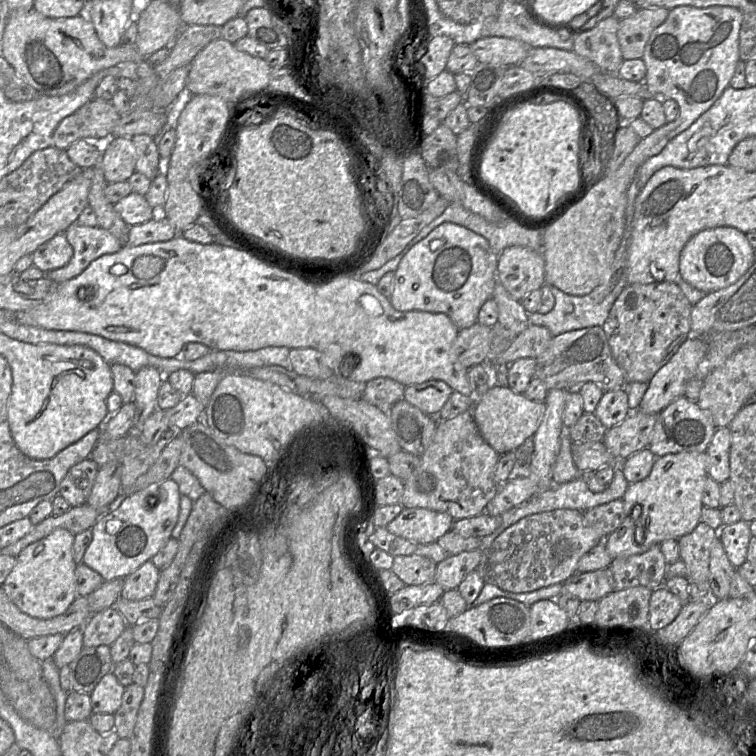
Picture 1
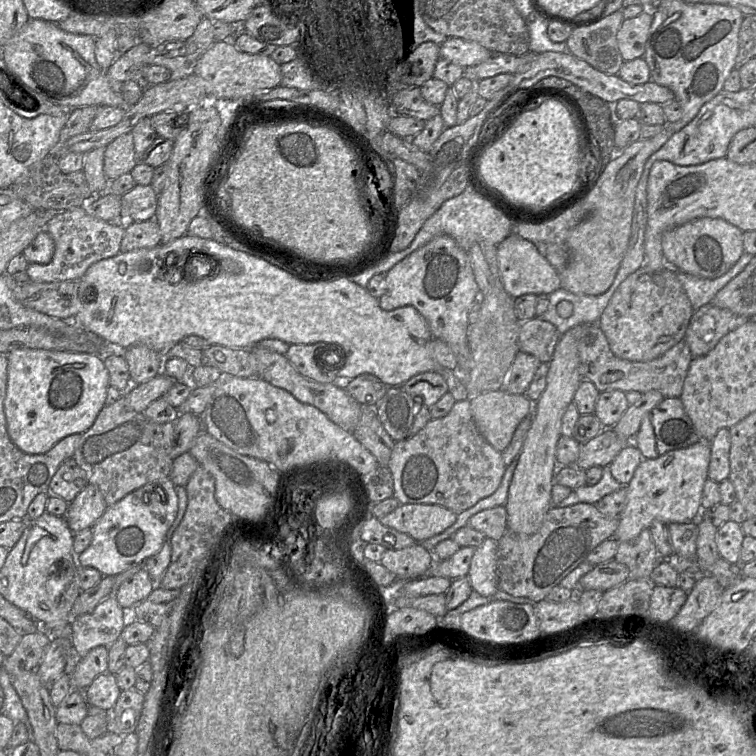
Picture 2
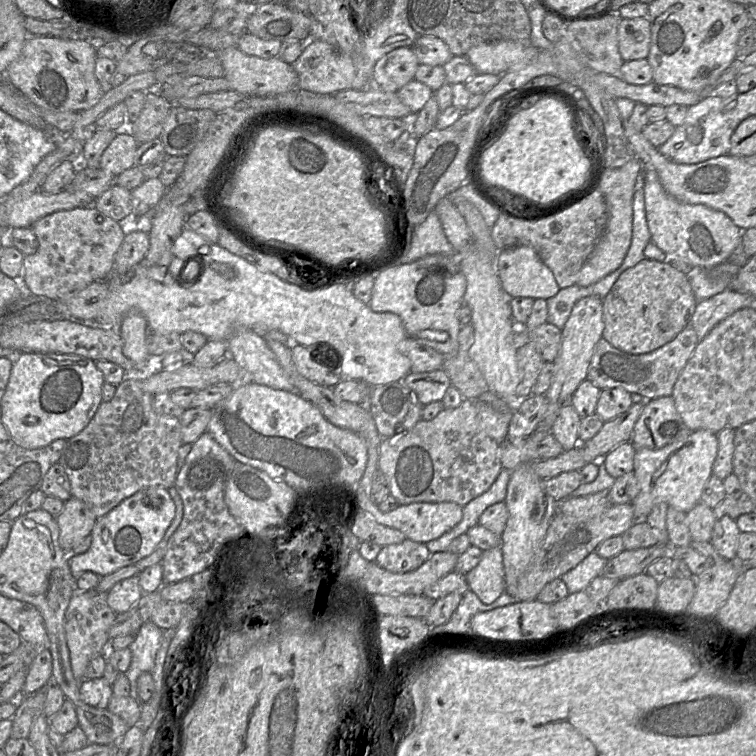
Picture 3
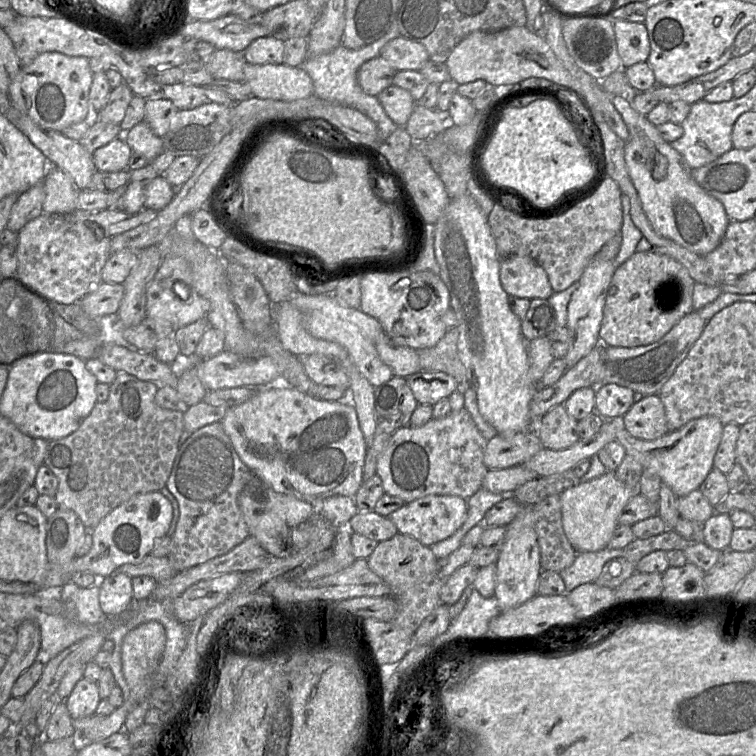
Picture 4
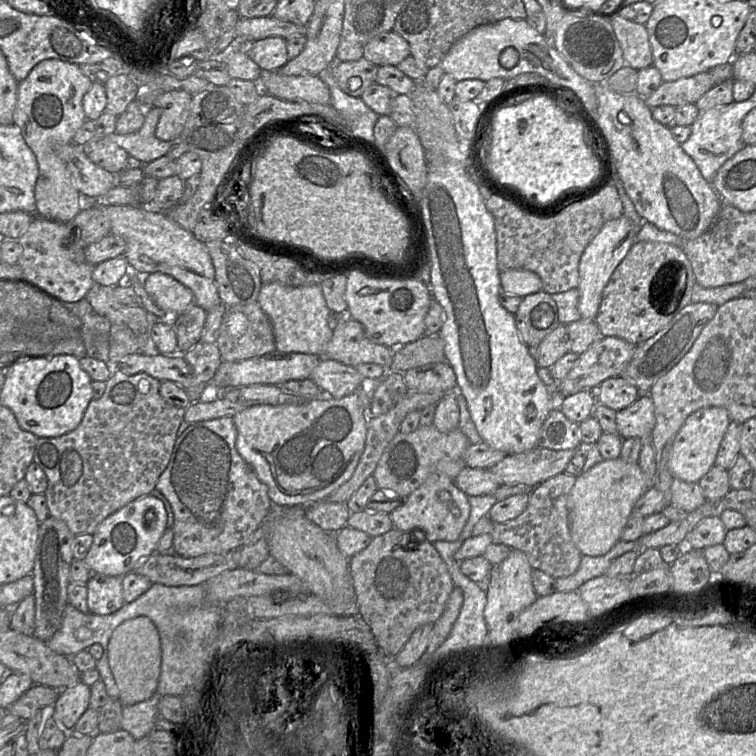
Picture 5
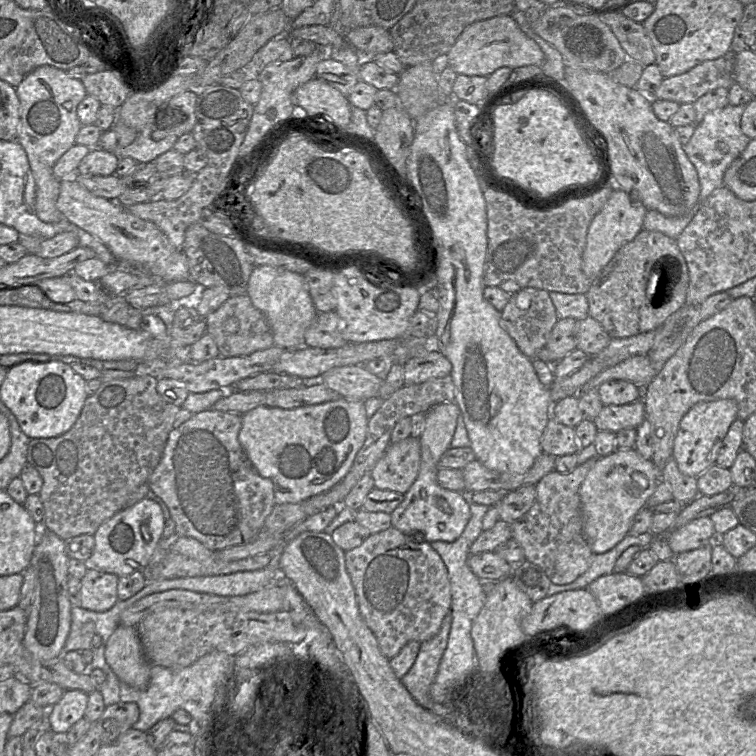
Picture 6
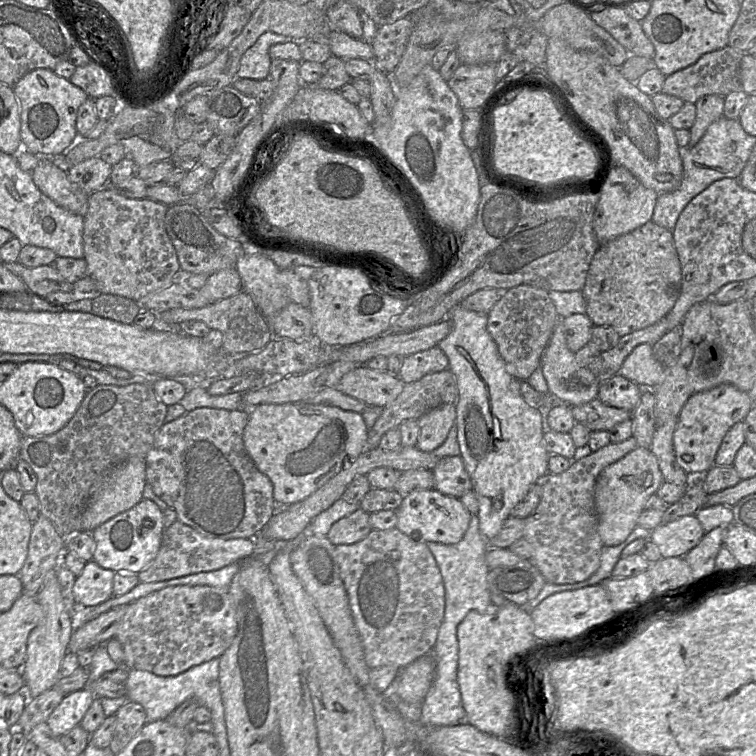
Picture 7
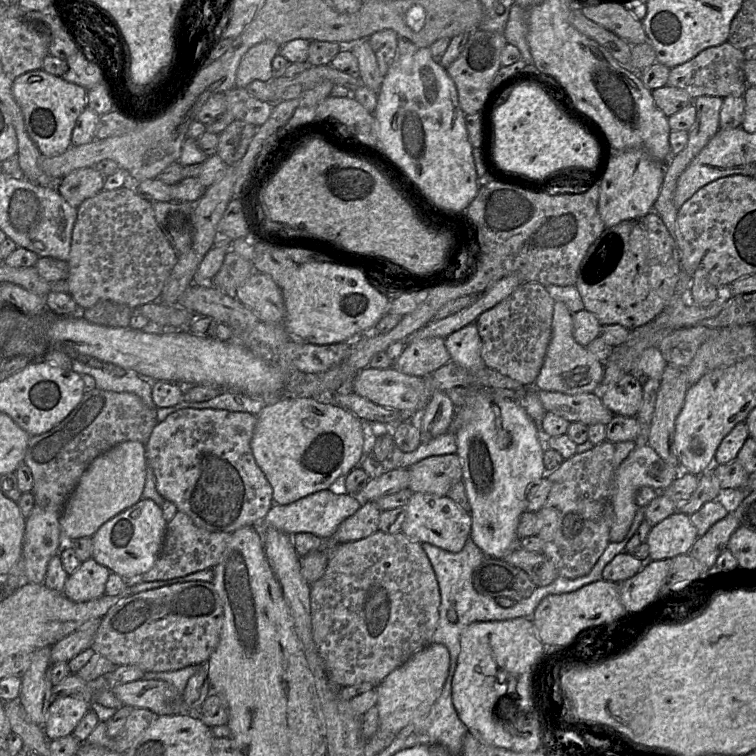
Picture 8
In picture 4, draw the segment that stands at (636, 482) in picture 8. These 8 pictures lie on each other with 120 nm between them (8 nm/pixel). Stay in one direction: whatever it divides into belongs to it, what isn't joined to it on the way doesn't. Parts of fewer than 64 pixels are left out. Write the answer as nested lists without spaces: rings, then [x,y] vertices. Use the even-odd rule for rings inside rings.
[[[613,471],[588,482],[580,482],[560,494],[564,533],[577,553],[595,552],[607,547],[623,508],[637,492],[622,483]]]

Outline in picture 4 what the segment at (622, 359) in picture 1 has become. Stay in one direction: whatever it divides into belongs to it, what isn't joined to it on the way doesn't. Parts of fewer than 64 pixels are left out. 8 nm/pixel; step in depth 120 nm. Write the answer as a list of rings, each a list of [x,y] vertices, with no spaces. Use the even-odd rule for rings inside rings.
[[[650,251],[635,252],[615,270],[608,287],[599,330],[601,343],[633,348],[658,341],[685,315],[694,311],[695,283],[688,270],[670,256]],[[675,286],[681,286],[680,295]],[[669,308],[674,311],[669,312]]]

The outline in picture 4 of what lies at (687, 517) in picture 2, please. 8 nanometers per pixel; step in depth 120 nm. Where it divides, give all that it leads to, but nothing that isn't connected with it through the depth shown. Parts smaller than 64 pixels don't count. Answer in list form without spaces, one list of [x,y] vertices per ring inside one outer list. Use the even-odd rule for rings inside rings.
[[[703,416],[651,441],[635,438],[626,429],[620,429],[616,433],[616,441],[625,448],[626,454],[642,465],[643,470],[656,474],[677,497],[682,497],[697,490],[712,470],[723,427],[718,418]]]

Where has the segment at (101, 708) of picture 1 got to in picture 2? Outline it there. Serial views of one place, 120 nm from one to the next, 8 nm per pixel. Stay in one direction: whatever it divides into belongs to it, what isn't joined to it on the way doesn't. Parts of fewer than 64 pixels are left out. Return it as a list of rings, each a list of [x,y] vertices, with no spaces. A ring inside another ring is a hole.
[[[110,672],[101,673],[85,689],[84,696],[90,706],[110,712],[117,702],[121,689],[116,676]]]

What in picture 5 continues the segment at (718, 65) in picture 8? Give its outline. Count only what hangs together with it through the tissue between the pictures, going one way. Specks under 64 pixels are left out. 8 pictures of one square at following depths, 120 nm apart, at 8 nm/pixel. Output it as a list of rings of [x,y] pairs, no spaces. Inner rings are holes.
[[[703,71],[675,81],[663,81],[653,93],[644,97],[644,101],[650,108],[660,105],[678,107],[688,103],[696,103],[713,86],[711,72]]]

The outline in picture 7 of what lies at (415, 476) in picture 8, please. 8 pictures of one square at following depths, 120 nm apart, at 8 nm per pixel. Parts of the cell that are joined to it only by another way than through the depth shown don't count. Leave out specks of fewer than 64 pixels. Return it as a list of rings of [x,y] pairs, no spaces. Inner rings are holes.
[[[460,455],[440,458],[432,473],[434,489],[444,495],[460,498],[473,488]]]

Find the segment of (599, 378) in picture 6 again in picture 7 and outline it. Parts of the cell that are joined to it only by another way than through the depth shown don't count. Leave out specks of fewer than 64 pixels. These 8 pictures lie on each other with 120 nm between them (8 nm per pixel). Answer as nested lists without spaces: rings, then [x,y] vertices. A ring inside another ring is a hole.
[[[640,344],[624,360],[618,374],[643,387],[657,387],[665,376],[665,366],[655,356],[653,345]]]

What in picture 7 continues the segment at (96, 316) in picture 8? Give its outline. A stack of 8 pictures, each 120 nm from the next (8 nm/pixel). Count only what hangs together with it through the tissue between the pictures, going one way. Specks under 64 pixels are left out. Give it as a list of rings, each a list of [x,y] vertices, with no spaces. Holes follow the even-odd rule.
[[[100,294],[92,299],[92,314],[124,324],[133,324],[141,310],[135,300],[120,295]]]

